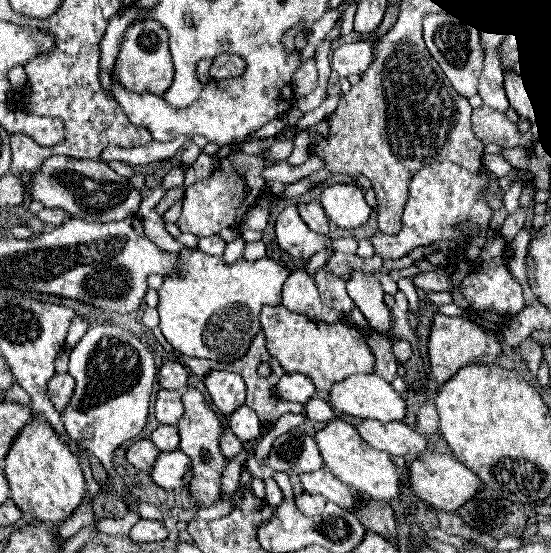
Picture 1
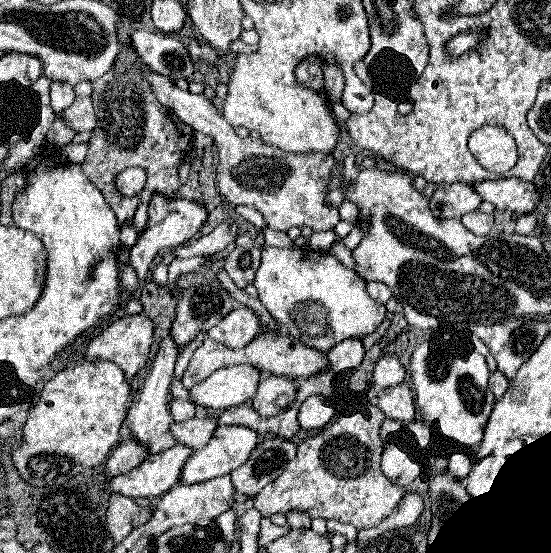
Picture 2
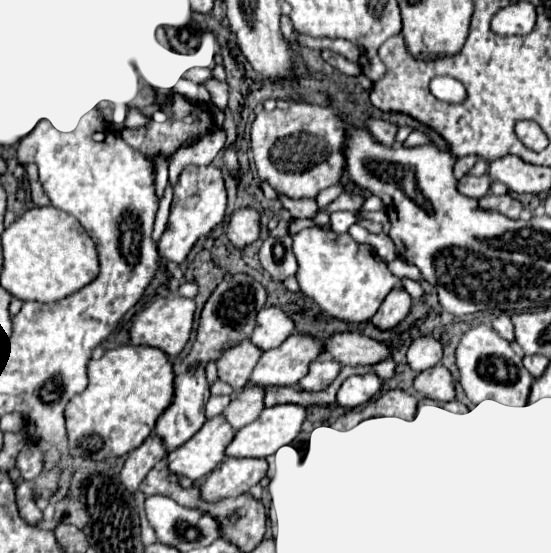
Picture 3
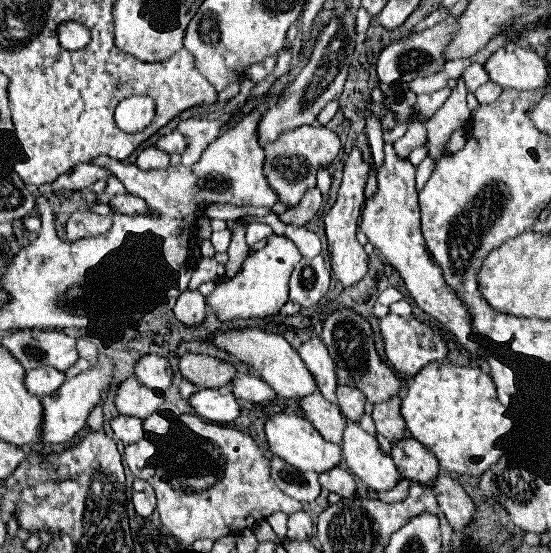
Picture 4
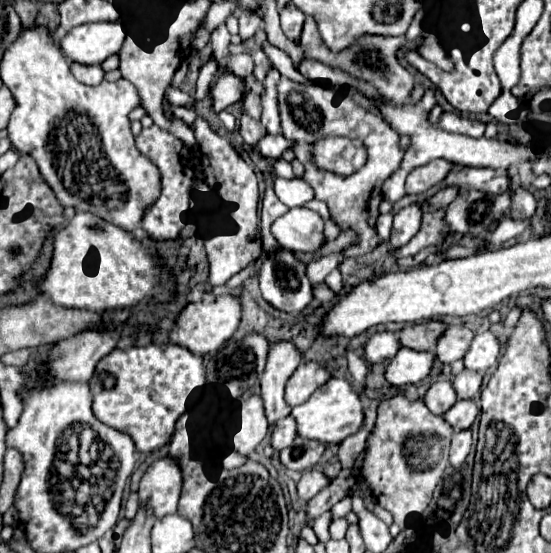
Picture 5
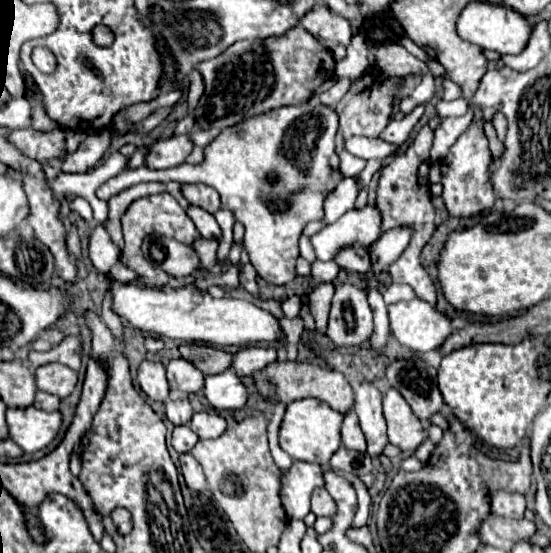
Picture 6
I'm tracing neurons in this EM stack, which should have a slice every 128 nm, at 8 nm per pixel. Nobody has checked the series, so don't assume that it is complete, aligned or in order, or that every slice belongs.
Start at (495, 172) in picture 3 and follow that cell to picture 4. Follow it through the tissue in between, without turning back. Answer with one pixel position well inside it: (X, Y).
(83, 176)

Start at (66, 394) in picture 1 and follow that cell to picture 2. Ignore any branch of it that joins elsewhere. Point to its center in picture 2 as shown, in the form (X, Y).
(499, 385)

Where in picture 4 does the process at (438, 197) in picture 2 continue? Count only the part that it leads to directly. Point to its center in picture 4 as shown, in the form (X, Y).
(129, 205)

